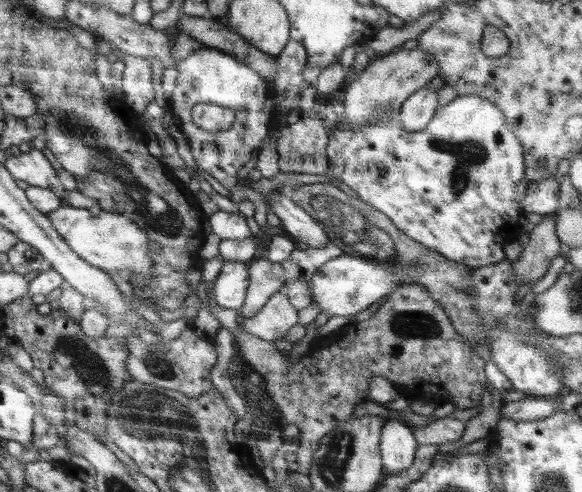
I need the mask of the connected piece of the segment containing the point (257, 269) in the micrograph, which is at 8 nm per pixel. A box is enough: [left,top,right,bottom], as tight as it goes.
[237,259,286,326]

